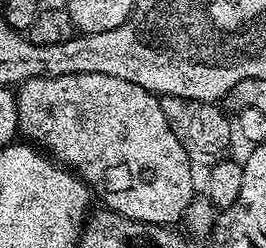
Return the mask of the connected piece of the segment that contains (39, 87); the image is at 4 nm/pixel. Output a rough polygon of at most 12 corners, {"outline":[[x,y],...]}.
{"outline":[[106,73],[16,91],[19,134],[105,208],[176,225],[194,164]]}

